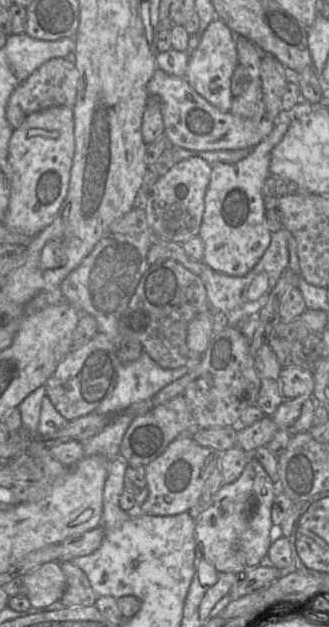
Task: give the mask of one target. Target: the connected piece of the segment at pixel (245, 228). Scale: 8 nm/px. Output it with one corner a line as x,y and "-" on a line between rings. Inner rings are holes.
281,110
271,133
251,150
251,153
234,164
214,163
212,165
210,181
204,197
204,213
198,236
204,244
204,255
202,261
214,271
219,273
241,277
247,274
260,260
270,244
271,232
265,223
266,209
264,207
264,195
262,187
270,175
269,166
271,152
282,140
292,121
290,111

